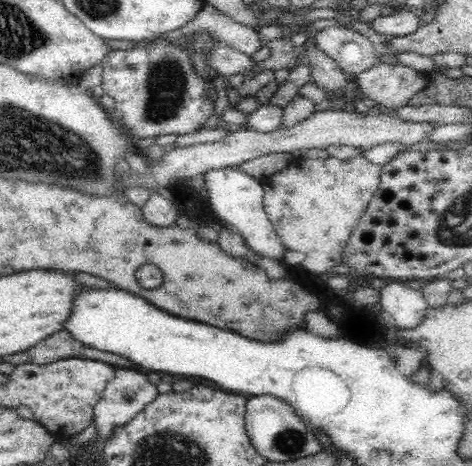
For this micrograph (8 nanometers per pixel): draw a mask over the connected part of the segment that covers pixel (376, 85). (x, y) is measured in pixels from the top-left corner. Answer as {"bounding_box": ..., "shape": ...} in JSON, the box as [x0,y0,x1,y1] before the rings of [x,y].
{"bounding_box":[358,62,428,109],"shape":[[[378,62],[358,75],[359,91],[367,97],[367,102],[387,109],[408,105],[408,101],[428,84],[426,74],[402,64]]]}

